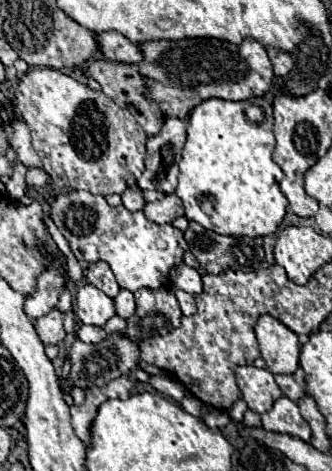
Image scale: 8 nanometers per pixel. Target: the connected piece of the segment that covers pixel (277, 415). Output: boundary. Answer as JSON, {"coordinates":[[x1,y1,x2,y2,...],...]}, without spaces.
{"coordinates":[[288,397,276,399,272,411,262,415,262,429,274,431,274,433,286,433,286,435,298,437,306,443,312,437,310,425,302,419,298,405,294,401,290,401]]}

